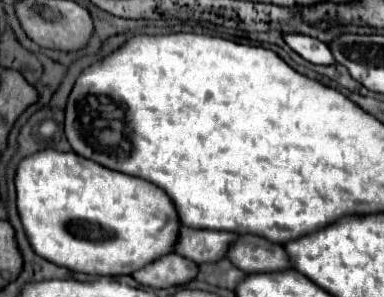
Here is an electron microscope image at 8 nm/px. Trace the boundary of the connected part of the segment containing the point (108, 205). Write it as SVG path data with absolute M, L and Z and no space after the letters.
M46 149L46 151L38 151L38 153L26 157L18 165L18 171L16 171L16 195L18 195L18 199L16 199L18 201L18 213L20 213L20 219L24 223L24 229L28 233L28 239L30 239L34 251L38 255L42 255L44 259L48 259L48 261L52 261L56 265L62 265L62 267L66 267L70 271L86 273L86 275L132 275L140 267L146 267L148 263L154 263L160 255L174 253L172 247L176 247L176 231L180 231L180 217L178 217L178 211L176 211L172 199L166 195L166 191L160 189L160 187L156 187L154 183L150 183L146 179L106 169L106 167L102 167L102 165L86 159L86 157L76 155L74 151L60 153L60 151Z

